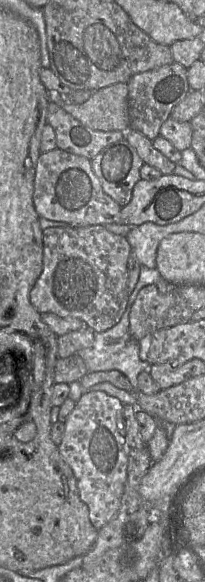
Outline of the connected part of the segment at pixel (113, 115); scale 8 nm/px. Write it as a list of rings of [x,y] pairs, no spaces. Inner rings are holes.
[[[116,83],[98,89],[94,91],[91,97],[82,104],[74,104],[72,101],[66,101],[65,97],[60,93],[50,93],[50,101],[59,104],[67,113],[91,129],[124,132],[130,129],[127,83]]]

